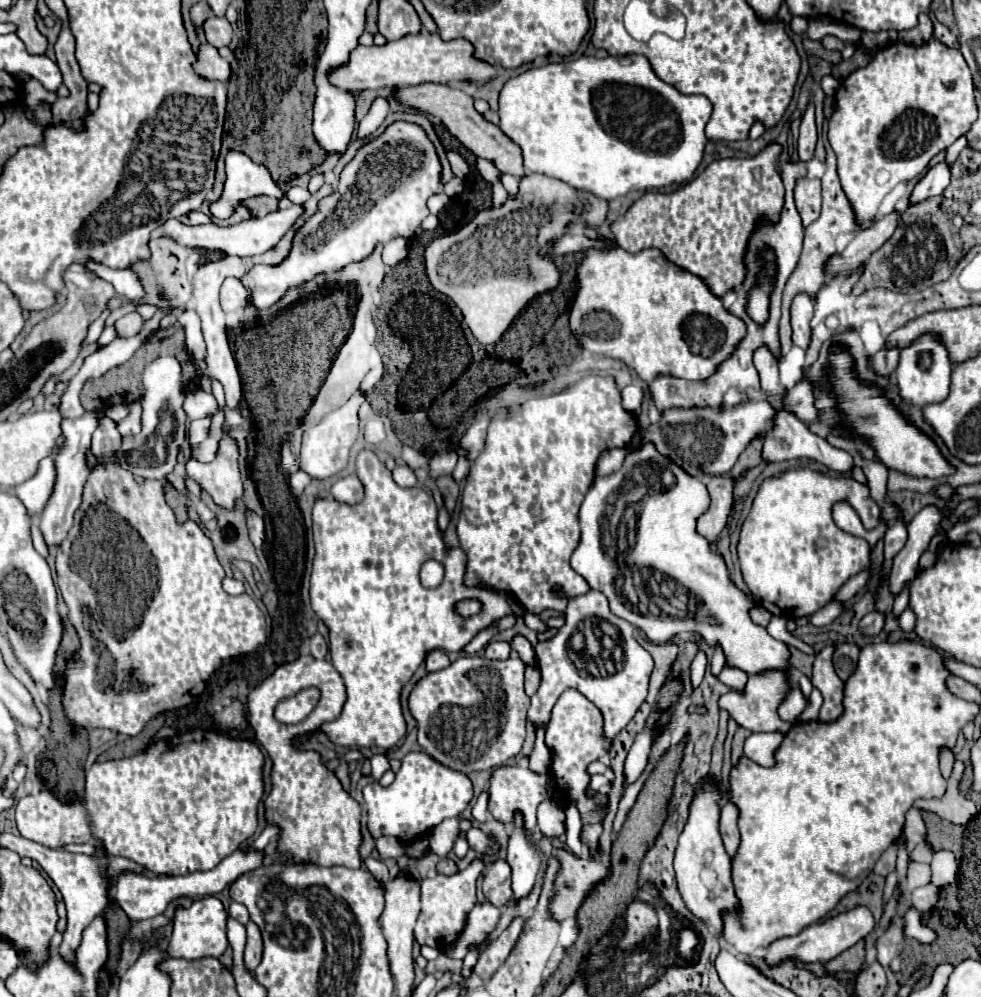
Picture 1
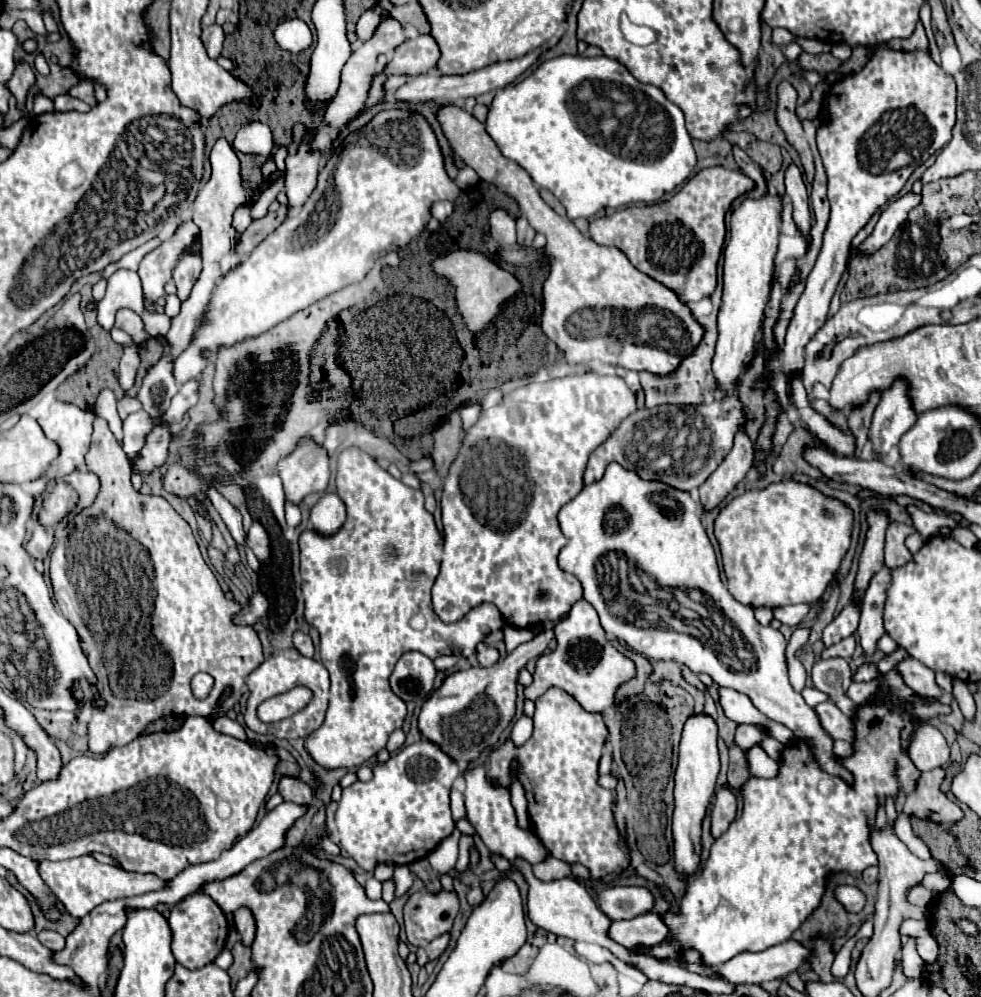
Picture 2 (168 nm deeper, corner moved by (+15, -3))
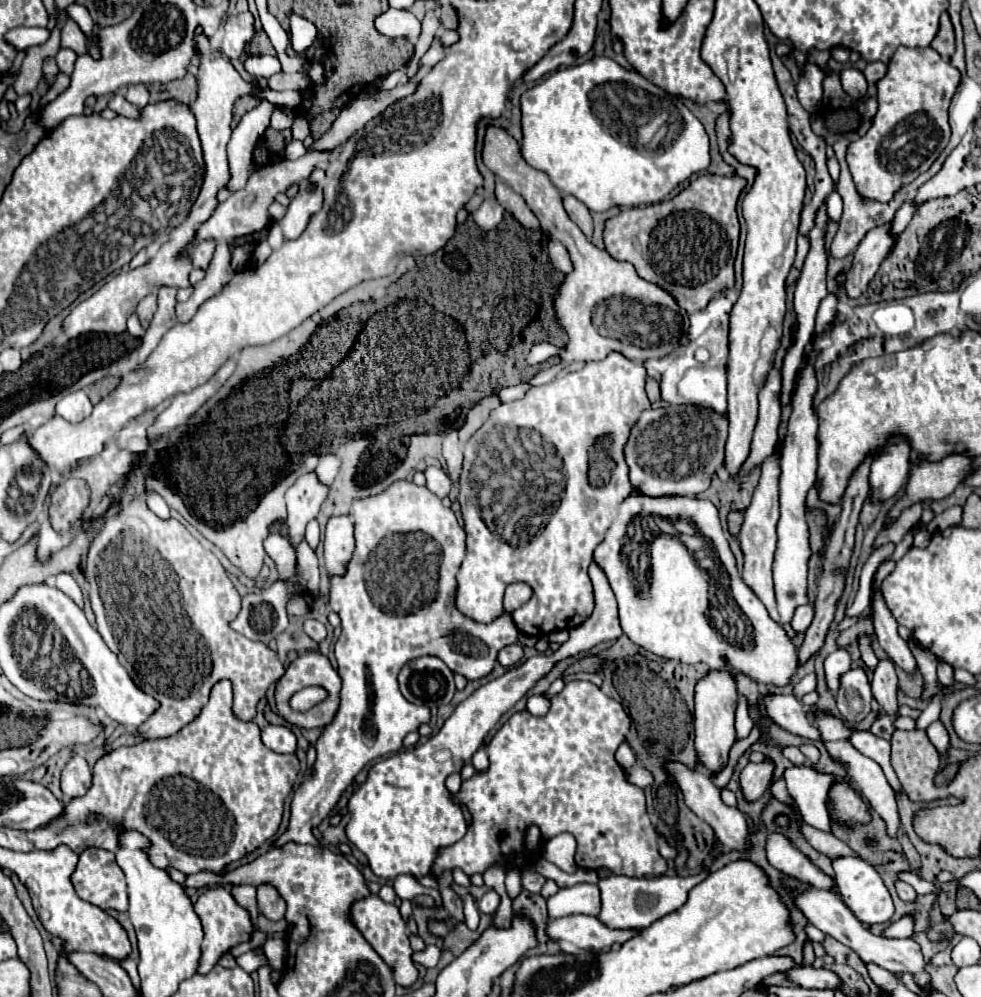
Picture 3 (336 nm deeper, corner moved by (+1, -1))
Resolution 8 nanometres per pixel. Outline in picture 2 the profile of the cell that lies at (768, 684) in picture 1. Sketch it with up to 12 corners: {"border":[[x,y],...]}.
{"border":[[739,725],[735,743],[747,753],[767,733],[757,725]]}

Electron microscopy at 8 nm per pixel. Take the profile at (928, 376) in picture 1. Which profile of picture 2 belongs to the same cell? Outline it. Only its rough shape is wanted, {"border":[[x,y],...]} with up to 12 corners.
{"border":[[895,381],[873,413],[869,441],[885,459],[917,421],[907,383]]}

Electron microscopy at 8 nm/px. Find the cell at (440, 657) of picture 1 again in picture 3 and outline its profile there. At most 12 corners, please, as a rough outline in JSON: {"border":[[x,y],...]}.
{"border":[[431,655],[399,673],[405,699],[427,707],[449,703],[453,671]]}

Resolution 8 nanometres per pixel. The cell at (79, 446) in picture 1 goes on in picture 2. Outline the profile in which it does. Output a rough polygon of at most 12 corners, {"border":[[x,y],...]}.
{"border":[[55,401],[39,417],[61,445],[59,477],[85,467],[93,419],[89,409]]}

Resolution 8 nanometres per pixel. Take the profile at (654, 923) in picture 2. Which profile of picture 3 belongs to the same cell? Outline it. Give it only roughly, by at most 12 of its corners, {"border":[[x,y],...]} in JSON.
{"border":[[589,915],[547,925],[551,939],[577,947],[611,947],[639,931],[611,931]]}

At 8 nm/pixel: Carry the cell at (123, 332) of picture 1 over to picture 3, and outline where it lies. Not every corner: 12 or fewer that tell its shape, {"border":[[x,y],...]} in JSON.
{"border":[[153,295],[139,301],[135,313],[143,329],[149,327],[157,303]]}

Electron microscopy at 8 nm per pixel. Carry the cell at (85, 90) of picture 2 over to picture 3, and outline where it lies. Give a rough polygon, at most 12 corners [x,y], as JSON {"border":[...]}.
{"border":[[115,93],[107,107],[123,117],[139,117],[139,107]]}

